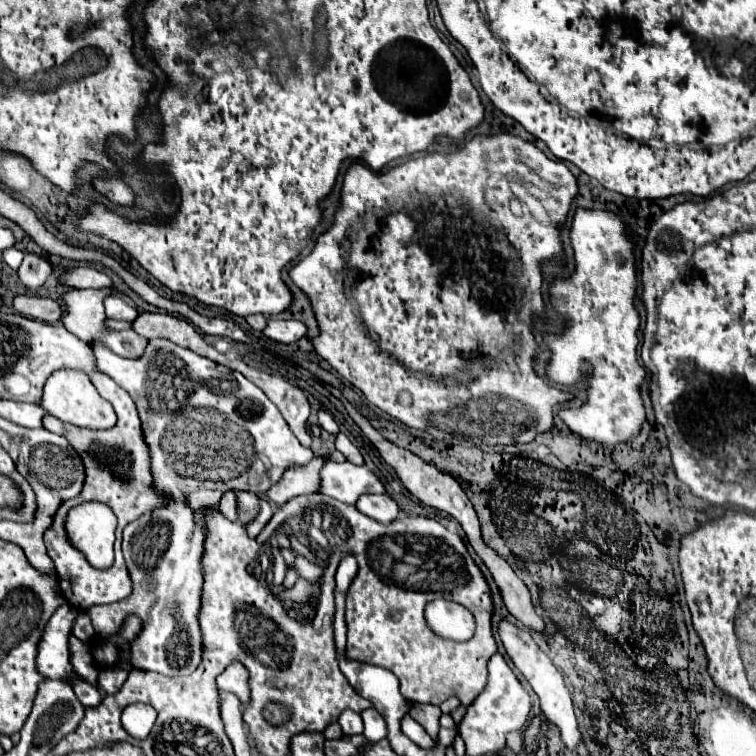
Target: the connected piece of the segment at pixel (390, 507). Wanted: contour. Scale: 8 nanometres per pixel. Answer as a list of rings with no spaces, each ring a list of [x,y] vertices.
[[[365,494],[357,500],[355,506],[359,508],[361,514],[365,514],[377,522],[383,522],[383,524],[393,522],[399,514],[399,506],[387,494],[377,494],[377,496]]]

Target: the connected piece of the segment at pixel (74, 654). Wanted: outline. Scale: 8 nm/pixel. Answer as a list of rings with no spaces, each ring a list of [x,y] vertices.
[[[73,634],[69,636],[69,644],[71,644],[71,664],[75,666],[77,674],[81,678],[85,678],[85,682],[89,682],[89,684],[95,686],[99,672],[97,672],[97,666],[93,662],[93,658],[89,656],[87,644],[81,642],[81,640],[77,640]]]

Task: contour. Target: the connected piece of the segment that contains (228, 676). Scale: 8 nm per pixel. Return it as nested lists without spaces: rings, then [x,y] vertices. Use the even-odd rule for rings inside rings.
[[[233,662],[227,667],[225,674],[219,676],[217,686],[219,686],[219,688],[225,688],[225,690],[229,690],[229,692],[233,692],[233,694],[237,694],[237,696],[243,700],[243,704],[245,704],[245,702],[249,700],[247,678],[249,678],[247,670],[243,670],[243,666],[241,666],[239,662]]]

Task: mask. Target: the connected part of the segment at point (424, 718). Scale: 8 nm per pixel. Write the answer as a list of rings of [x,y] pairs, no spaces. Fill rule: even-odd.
[[[414,703],[409,710],[409,714],[421,722],[421,726],[429,732],[431,738],[437,738],[439,732],[439,716],[441,708],[437,705]]]

